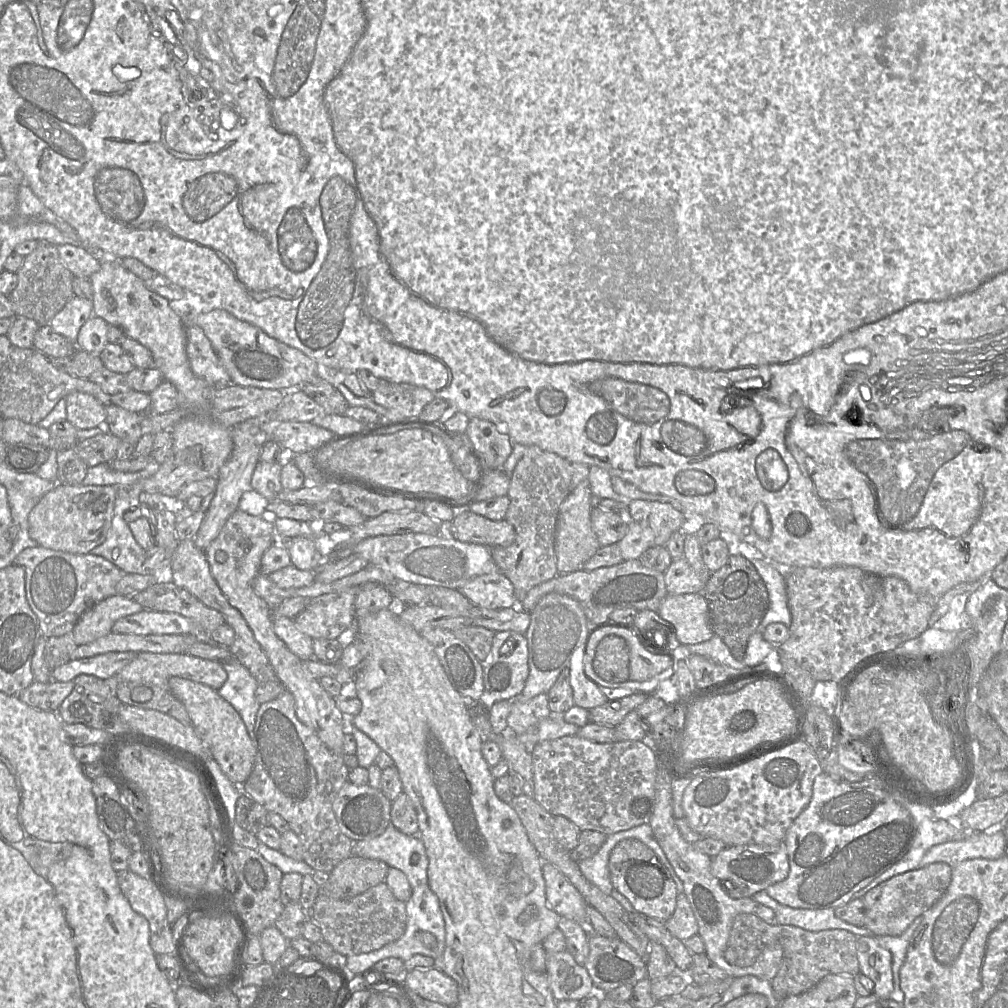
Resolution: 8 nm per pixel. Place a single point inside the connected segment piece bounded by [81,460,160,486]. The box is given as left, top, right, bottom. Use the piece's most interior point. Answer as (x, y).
(101, 475)

